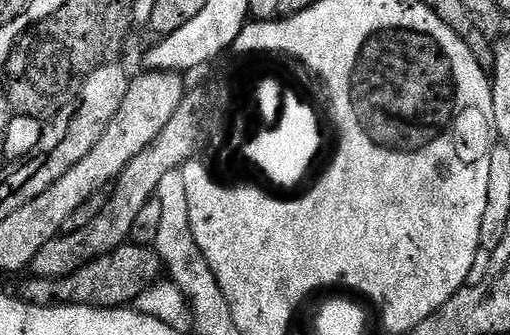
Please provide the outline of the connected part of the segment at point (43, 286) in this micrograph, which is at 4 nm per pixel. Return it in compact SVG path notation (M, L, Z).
M126 242L122 247L113 249L109 253L105 253L101 257L97 257L93 261L89 261L85 265L81 265L81 269L77 269L68 275L62 275L56 279L49 277L23 277L19 283L18 298L30 307L102 307L104 309L123 309L128 305L134 304L135 299L145 293L145 289L149 289L149 285L158 283L164 274L165 268L159 255L155 252L154 246L142 247L133 242Z

